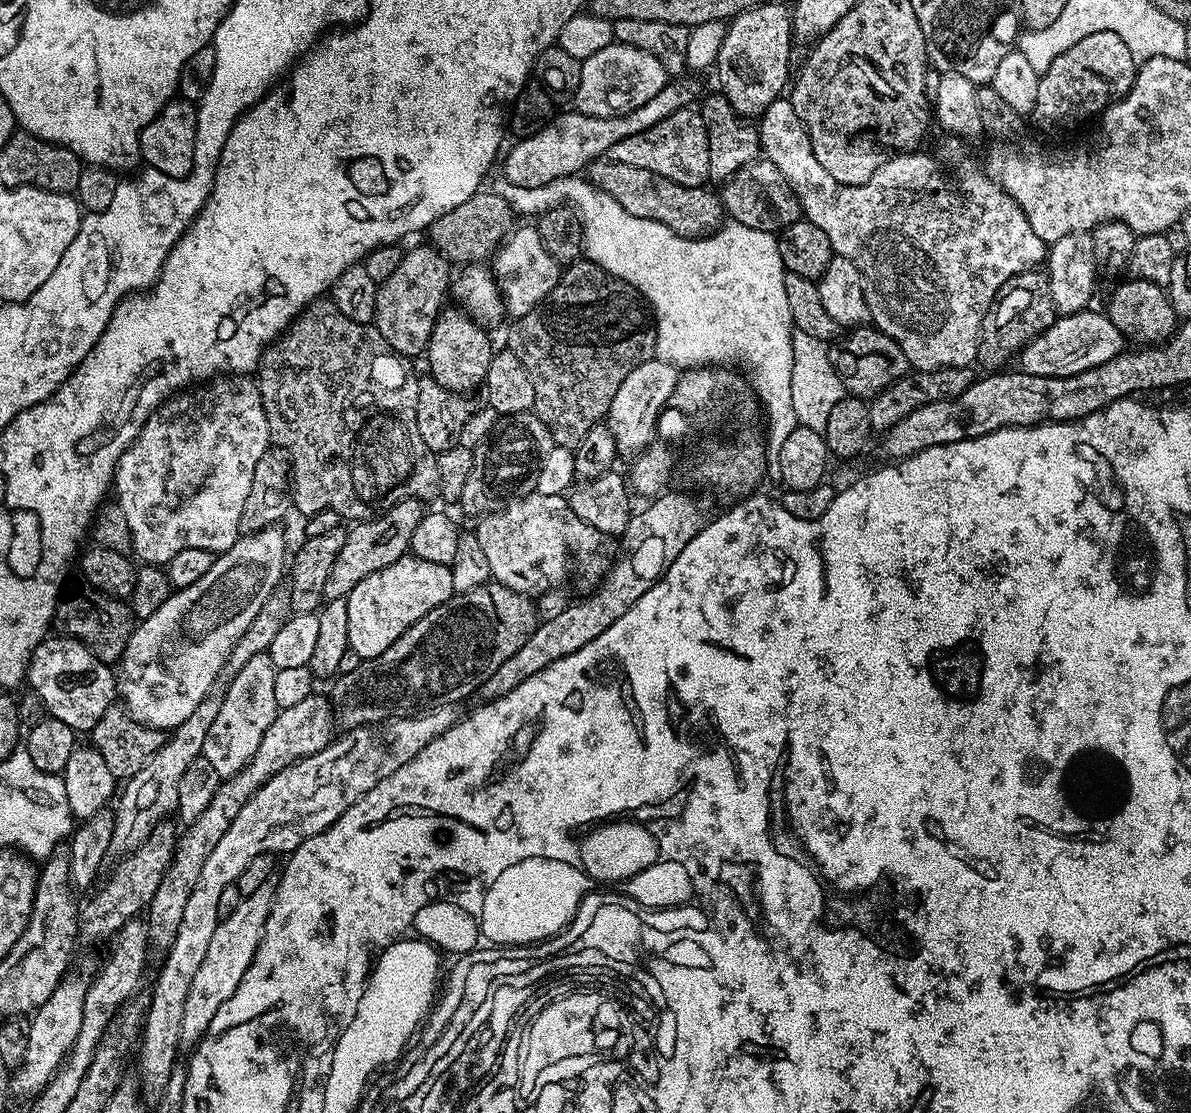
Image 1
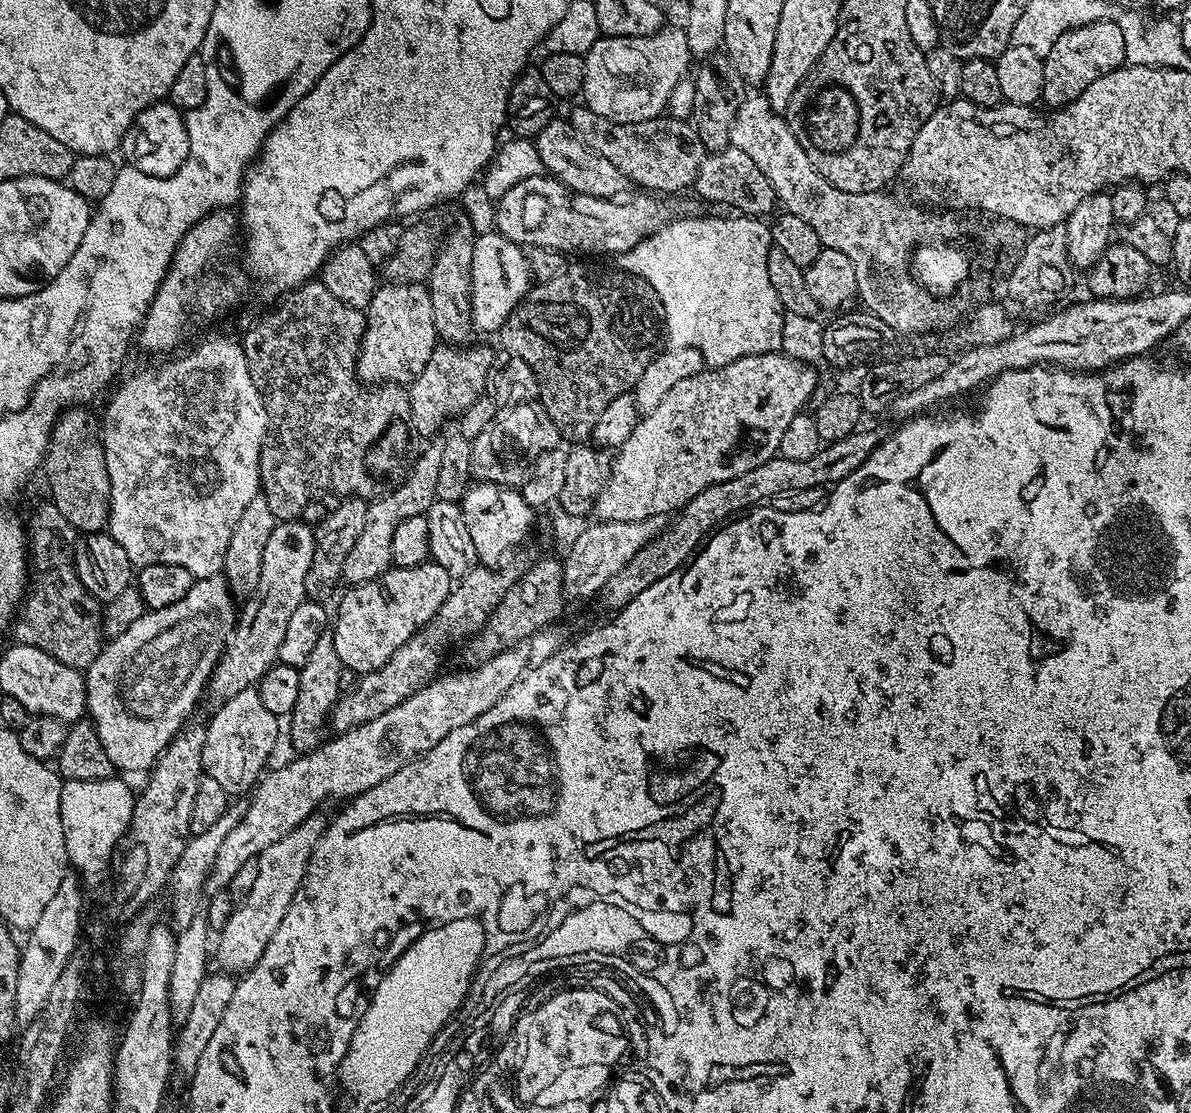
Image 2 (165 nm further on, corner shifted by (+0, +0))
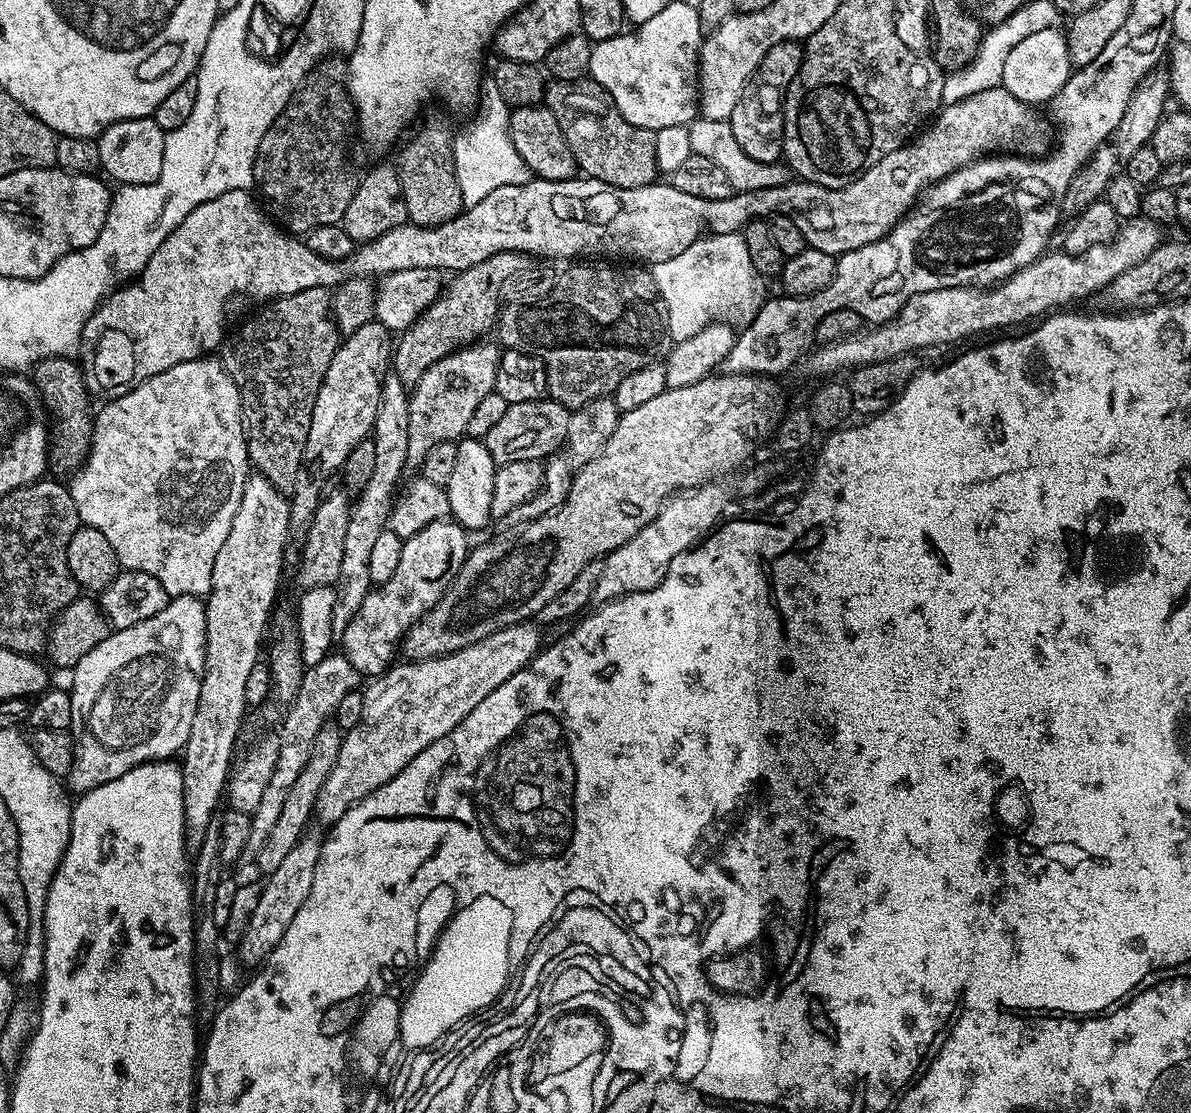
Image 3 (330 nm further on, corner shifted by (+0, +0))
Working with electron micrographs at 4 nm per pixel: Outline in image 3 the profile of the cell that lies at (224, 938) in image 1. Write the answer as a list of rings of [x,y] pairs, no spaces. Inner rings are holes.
[[[525,622],[502,628],[456,653],[444,656],[438,662],[443,673],[437,680],[410,680],[410,672],[398,672],[393,665],[382,676],[375,677],[363,691],[358,723],[345,731],[333,770],[315,798],[314,817],[321,822],[329,821],[332,825],[338,823],[342,814],[349,812],[359,800],[365,800],[375,788],[381,788],[390,778],[396,777],[426,746],[456,728],[462,718],[470,714],[502,682],[508,681],[514,673],[523,671],[539,648],[535,628]],[[455,669],[461,672],[457,677],[452,673]]]

